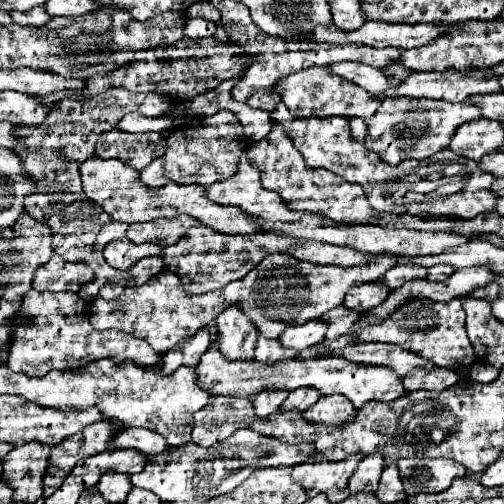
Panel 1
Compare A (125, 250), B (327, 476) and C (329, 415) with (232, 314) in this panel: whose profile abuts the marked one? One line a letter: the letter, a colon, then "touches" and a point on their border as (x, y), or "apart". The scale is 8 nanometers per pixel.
A: apart
B: apart
C: apart

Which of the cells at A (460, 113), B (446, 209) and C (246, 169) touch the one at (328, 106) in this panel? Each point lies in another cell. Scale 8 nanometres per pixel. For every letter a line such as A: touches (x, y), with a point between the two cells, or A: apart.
A: touches (375, 111)
B: touches (313, 115)
C: apart

